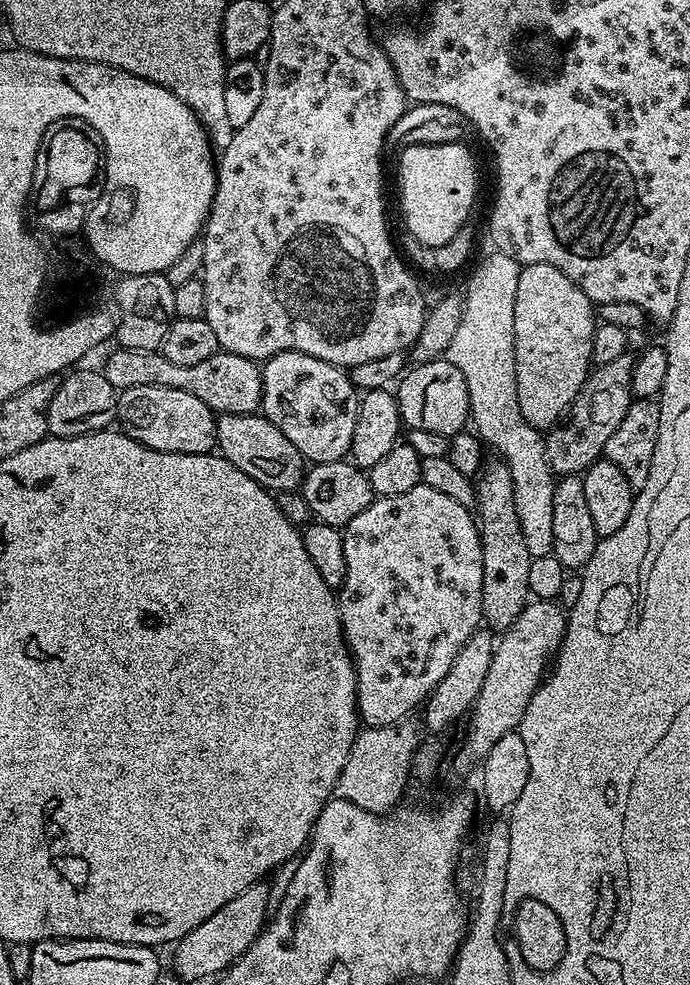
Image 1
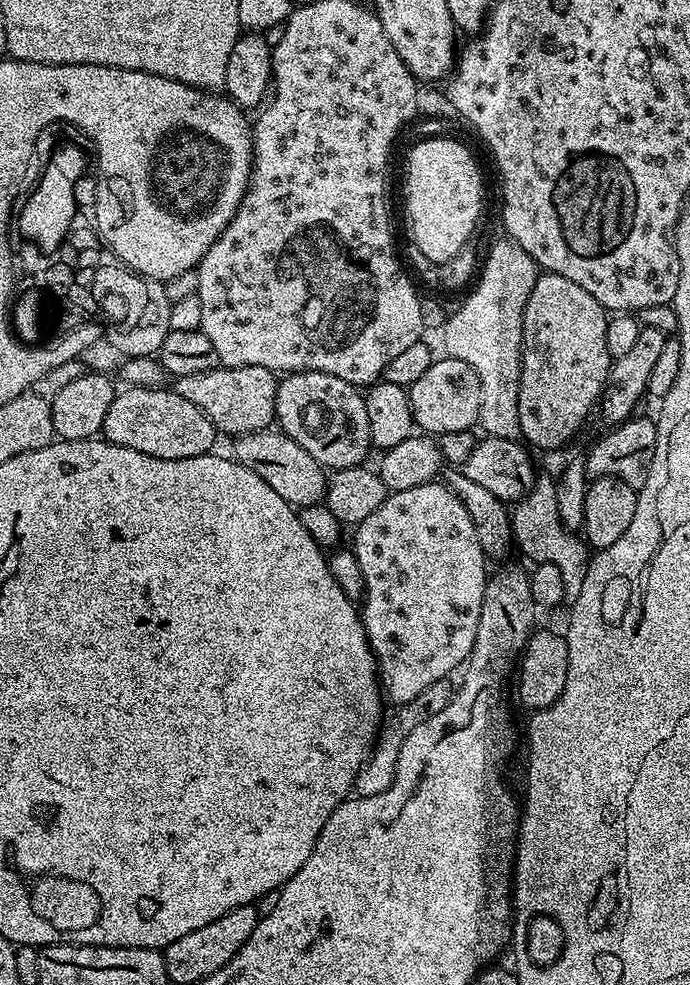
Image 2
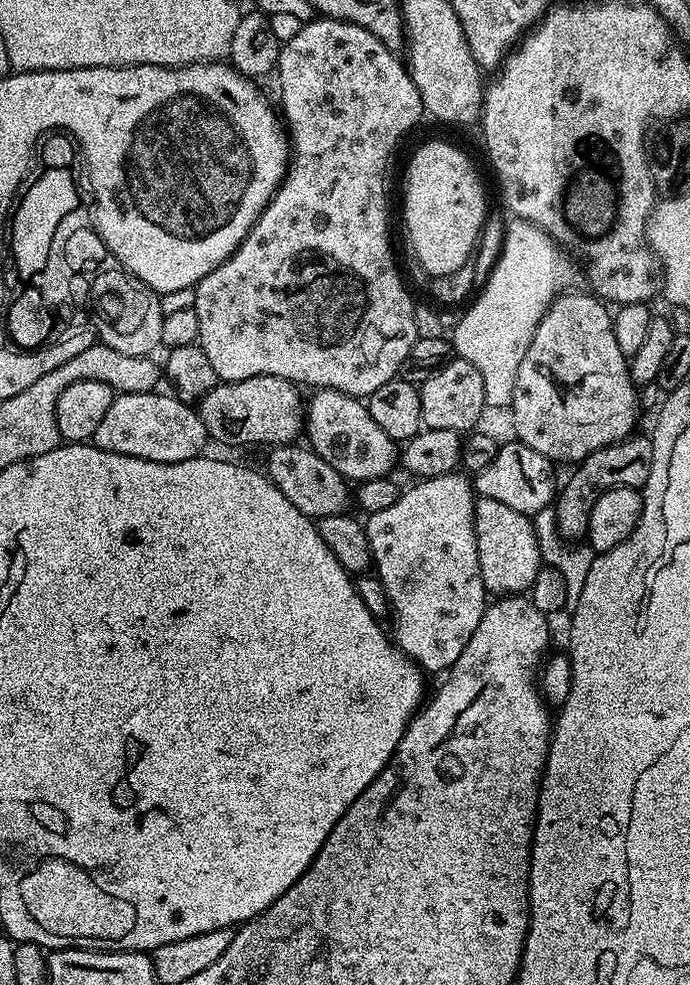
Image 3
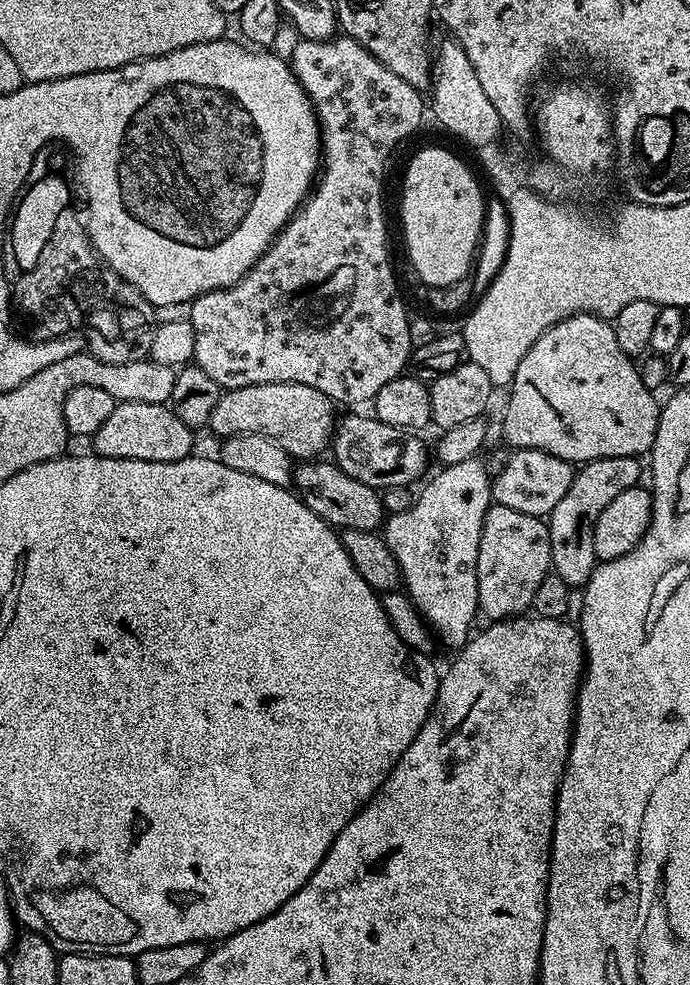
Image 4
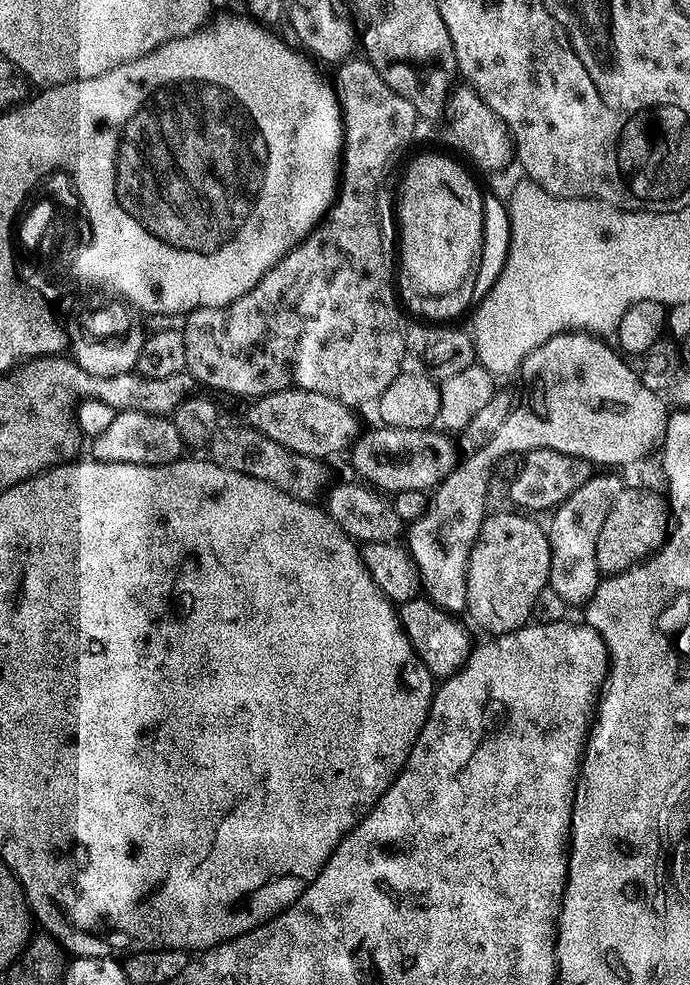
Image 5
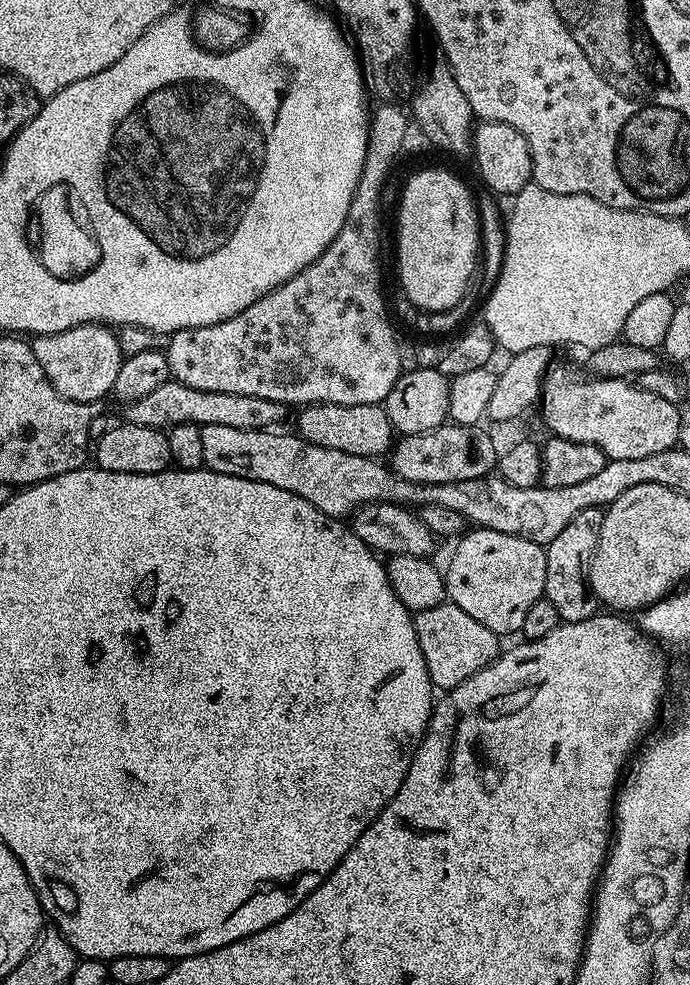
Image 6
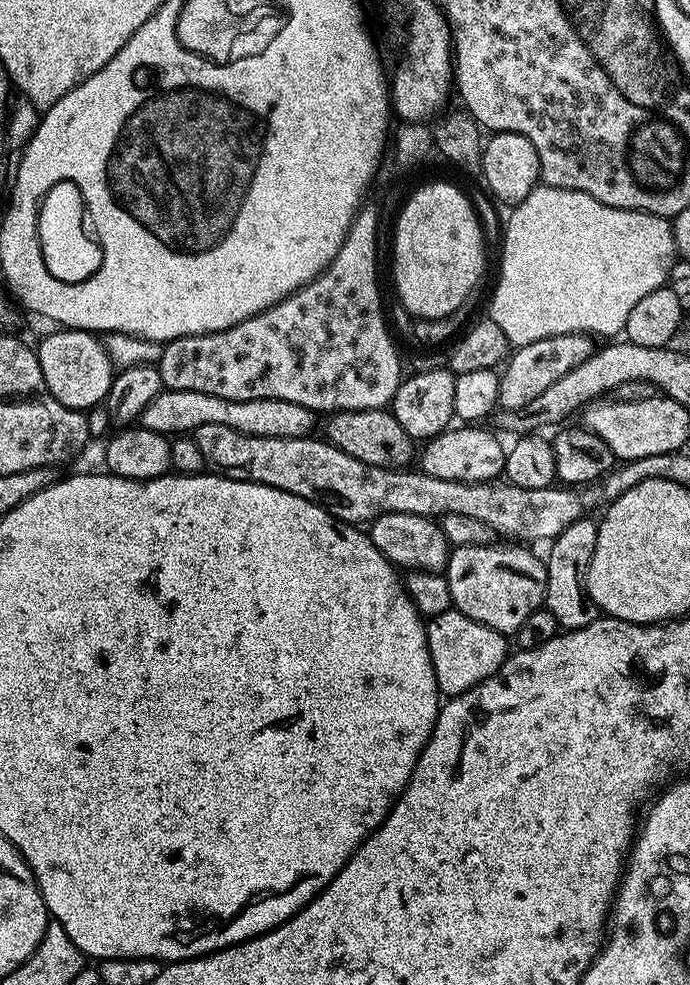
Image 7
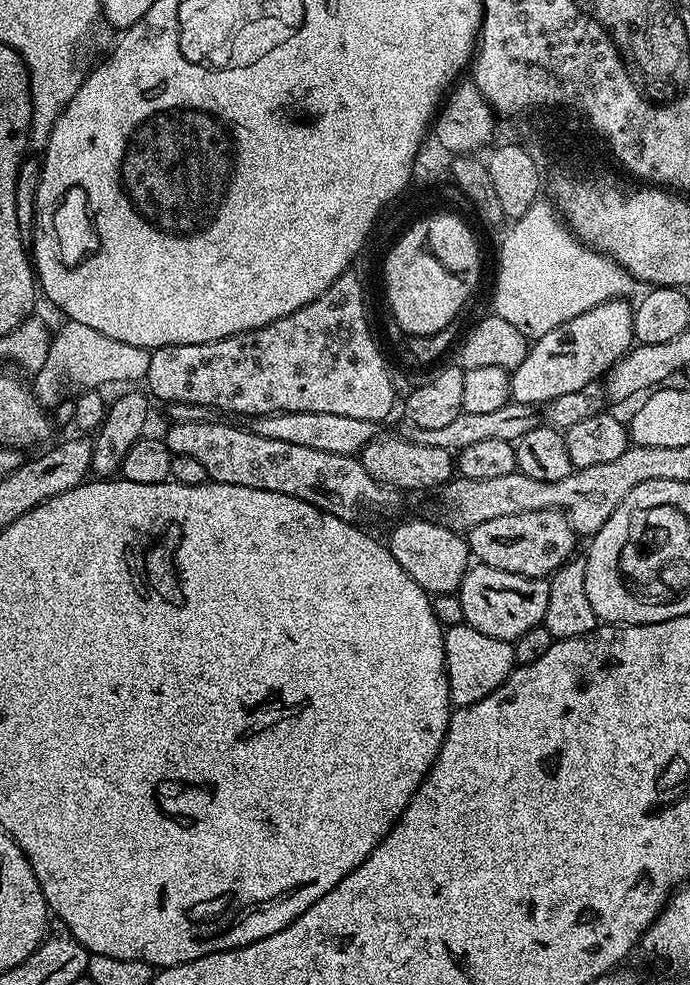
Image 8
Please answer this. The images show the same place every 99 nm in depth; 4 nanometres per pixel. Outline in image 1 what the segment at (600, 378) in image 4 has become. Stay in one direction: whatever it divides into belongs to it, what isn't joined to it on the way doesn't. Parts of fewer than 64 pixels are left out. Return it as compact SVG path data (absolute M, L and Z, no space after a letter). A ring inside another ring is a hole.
M526 264L521 267L518 294L514 294L514 354L518 404L526 422L547 430L568 411L590 371L592 339L597 323L594 301L573 280L566 278L562 270L549 264Z

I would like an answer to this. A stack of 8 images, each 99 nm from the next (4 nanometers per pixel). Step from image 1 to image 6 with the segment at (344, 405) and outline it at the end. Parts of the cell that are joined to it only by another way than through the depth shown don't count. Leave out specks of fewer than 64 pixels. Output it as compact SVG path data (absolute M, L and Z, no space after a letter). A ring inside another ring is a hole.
M445 422L429 432L400 436L390 449L390 467L396 475L415 484L449 484L487 476L497 467L498 448L482 429Z

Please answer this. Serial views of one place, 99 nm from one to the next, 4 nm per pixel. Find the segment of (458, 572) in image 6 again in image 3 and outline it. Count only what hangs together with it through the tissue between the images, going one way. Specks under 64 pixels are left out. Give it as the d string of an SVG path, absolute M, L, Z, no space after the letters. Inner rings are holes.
M485 496L476 500L474 518L478 566L485 593L496 598L527 593L542 566L533 521L526 514L518 510L510 510L510 506L502 502L494 502L494 498Z

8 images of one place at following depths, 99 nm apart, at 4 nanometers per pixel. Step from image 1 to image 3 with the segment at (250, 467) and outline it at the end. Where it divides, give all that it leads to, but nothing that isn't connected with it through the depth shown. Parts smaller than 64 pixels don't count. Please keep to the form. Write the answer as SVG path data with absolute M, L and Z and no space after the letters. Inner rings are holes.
M293 442L273 447L269 451L272 453L268 456L266 467L268 479L274 482L274 486L278 486L278 490L282 490L282 494L286 494L286 498L290 498L290 502L294 502L294 506L298 506L298 510L302 510L302 514L313 518L341 515L347 509L344 507L350 504L349 481L311 447L300 446Z

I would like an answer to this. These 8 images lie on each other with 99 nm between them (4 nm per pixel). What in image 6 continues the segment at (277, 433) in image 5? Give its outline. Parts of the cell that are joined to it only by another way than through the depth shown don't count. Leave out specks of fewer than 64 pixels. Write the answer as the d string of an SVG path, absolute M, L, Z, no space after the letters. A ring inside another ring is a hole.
M306 404L299 409L295 431L306 442L326 450L342 450L355 456L380 458L394 443L394 429L388 421L386 410L380 404Z

